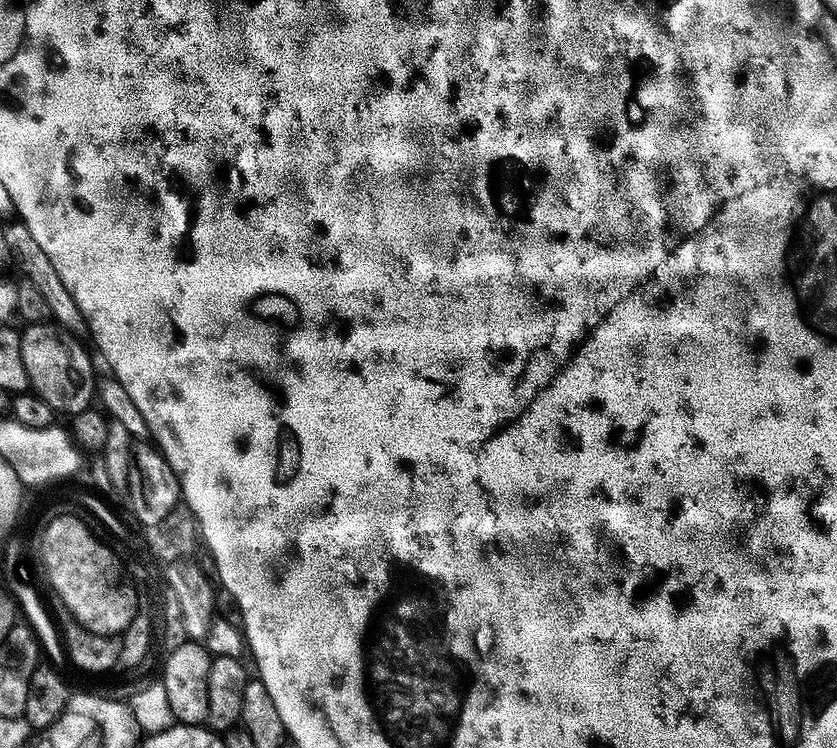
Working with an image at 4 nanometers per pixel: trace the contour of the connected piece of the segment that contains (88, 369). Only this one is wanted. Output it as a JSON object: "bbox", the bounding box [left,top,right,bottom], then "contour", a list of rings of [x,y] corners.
{"bbox":[18,322,98,418],"contour":[[[52,322],[30,324],[23,330],[18,341],[19,365],[26,380],[32,383],[31,391],[45,400],[53,413],[65,412],[68,418],[93,407],[98,385],[96,368],[92,365],[93,353],[88,353],[71,332]]]}

